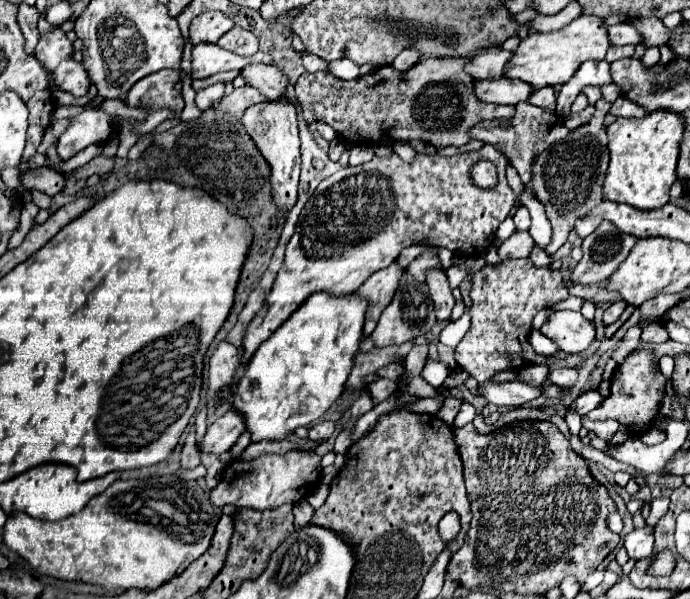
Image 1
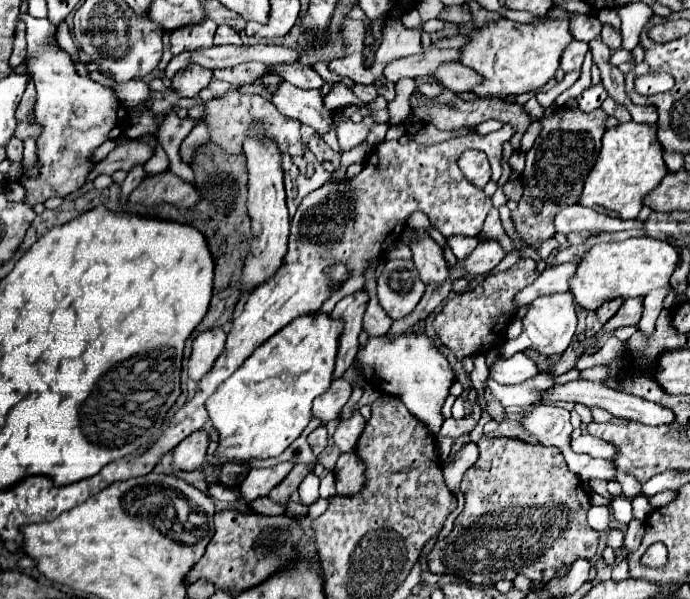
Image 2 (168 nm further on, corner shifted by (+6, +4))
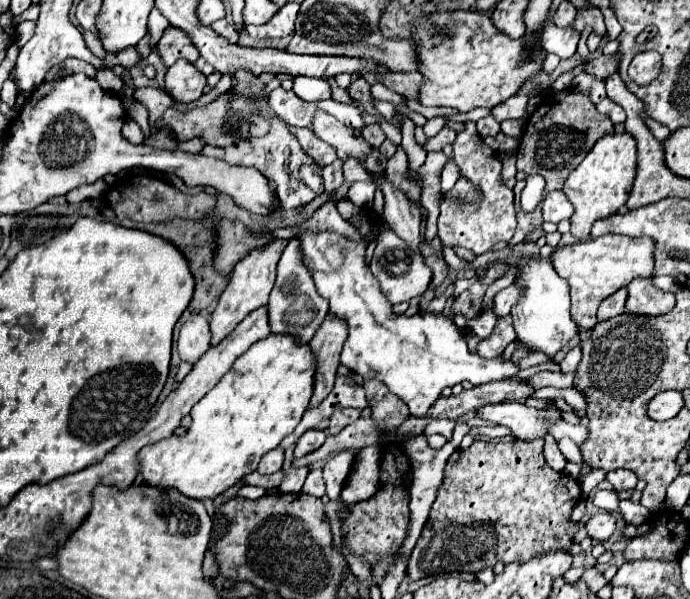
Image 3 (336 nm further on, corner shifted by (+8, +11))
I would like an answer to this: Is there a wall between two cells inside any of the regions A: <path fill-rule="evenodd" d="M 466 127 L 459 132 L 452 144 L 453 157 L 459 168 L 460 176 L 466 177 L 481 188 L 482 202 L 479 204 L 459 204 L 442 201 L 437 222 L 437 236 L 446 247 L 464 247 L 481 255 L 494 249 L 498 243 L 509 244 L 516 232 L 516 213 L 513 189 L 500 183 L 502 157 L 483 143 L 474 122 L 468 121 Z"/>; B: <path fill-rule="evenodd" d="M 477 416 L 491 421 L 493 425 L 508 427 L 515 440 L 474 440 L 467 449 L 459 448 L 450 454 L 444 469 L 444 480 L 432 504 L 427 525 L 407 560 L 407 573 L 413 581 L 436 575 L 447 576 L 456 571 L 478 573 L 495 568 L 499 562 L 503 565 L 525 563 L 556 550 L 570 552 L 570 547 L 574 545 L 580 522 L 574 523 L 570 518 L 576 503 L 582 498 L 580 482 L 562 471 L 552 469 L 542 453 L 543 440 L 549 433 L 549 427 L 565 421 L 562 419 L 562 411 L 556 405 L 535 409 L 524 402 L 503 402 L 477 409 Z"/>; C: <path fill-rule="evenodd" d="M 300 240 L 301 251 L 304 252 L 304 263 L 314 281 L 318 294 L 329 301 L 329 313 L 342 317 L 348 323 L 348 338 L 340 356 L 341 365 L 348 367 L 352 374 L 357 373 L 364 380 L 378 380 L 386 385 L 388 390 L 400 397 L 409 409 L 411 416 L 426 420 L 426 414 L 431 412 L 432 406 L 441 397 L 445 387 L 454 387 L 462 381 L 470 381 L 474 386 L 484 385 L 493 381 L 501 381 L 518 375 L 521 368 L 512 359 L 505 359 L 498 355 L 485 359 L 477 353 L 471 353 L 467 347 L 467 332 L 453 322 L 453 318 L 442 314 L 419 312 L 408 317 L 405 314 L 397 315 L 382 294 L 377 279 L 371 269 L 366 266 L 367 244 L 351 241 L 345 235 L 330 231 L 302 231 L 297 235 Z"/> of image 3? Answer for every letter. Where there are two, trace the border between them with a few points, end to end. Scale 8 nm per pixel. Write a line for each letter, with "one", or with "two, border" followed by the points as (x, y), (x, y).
A: one
B: two, border (515, 440), (529, 441), (542, 440)
C: one

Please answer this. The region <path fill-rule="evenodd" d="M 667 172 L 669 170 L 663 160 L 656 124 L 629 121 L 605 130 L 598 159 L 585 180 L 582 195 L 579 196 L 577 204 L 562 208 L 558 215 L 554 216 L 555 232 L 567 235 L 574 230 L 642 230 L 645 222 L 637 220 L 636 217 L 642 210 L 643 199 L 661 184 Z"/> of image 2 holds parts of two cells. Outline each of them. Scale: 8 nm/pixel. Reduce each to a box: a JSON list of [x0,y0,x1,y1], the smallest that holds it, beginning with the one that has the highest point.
[[577,121,667,219],[554,204,645,235]]

